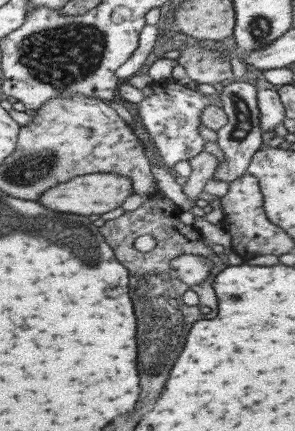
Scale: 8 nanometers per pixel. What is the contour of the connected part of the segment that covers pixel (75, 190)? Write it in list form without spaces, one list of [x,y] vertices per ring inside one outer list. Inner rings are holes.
[[[94,173],[84,176],[77,176],[56,184],[55,188],[48,188],[41,198],[39,204],[47,206],[49,210],[61,210],[61,212],[69,212],[89,216],[89,214],[103,214],[121,207],[121,204],[127,196],[132,194],[131,179],[109,173]]]

